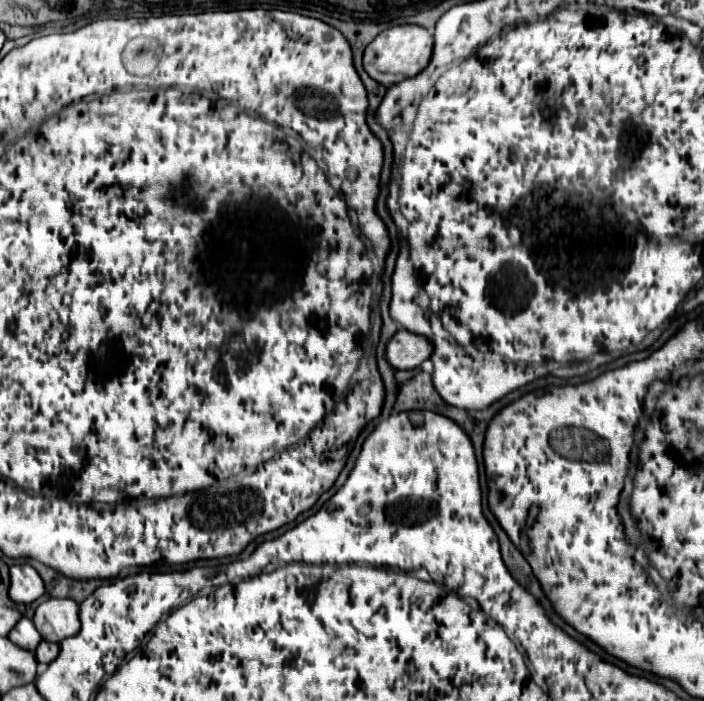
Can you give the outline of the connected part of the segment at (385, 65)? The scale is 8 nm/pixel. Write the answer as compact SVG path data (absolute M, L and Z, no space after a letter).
M396 25L382 31L364 51L364 69L368 75L390 87L408 77L416 77L416 73L424 71L432 57L432 33L420 25Z

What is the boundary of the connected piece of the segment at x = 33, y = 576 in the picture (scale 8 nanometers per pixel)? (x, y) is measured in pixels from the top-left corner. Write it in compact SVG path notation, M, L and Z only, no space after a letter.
M14 565L10 567L8 597L14 603L32 603L44 595L44 583L34 567Z

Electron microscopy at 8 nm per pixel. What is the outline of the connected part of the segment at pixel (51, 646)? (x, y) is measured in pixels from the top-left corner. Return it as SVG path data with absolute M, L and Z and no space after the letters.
M42 641L42 643L38 645L38 649L36 649L36 659L38 659L40 663L50 663L50 661L54 661L54 659L58 657L58 653L60 653L60 647L58 647L56 643Z

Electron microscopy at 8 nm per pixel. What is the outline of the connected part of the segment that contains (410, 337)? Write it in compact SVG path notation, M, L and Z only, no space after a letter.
M402 329L390 339L386 347L386 359L394 369L408 371L420 367L420 363L432 355L432 349L434 347L426 337Z

